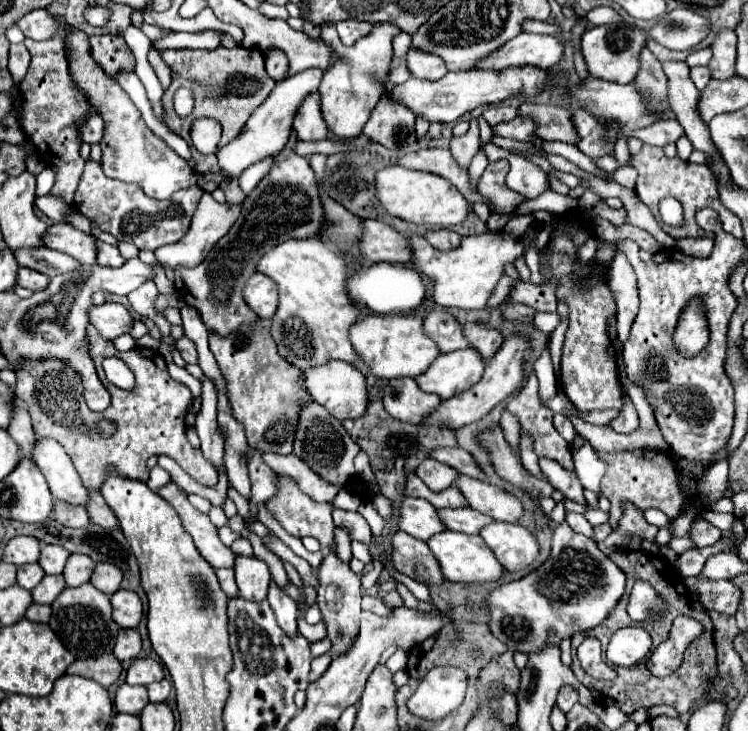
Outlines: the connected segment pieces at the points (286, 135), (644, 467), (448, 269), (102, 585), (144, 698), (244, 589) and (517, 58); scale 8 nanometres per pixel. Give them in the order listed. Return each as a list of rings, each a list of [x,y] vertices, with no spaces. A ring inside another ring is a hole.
[[[310,67],[306,71],[296,73],[294,77],[288,77],[284,83],[276,83],[270,97],[252,113],[252,117],[248,119],[242,133],[234,141],[230,141],[230,145],[218,149],[216,155],[218,155],[218,163],[220,163],[224,177],[238,177],[246,167],[258,163],[260,159],[264,159],[268,155],[278,153],[278,149],[284,149],[286,141],[290,139],[292,121],[298,113],[298,107],[304,103],[306,97],[310,97],[312,93],[318,91],[322,75],[324,75],[322,69]]]
[[[620,451],[618,459],[606,459],[606,457],[602,457],[602,459],[608,463],[608,471],[602,479],[600,493],[604,497],[608,497],[612,503],[612,509],[610,509],[612,527],[616,527],[616,523],[620,519],[620,501],[622,499],[632,501],[642,511],[646,511],[650,507],[660,509],[670,519],[674,519],[682,513],[686,503],[684,503],[684,497],[680,495],[680,481],[678,481],[676,467],[666,453],[662,453],[662,451]]]
[[[484,231],[480,235],[468,235],[460,239],[460,245],[450,251],[434,249],[422,237],[410,237],[410,245],[414,247],[414,261],[418,273],[426,275],[434,281],[434,301],[446,309],[482,309],[492,297],[500,277],[504,275],[504,267],[514,263],[524,253],[522,239],[514,239],[504,231]]]
[[[98,563],[90,577],[90,583],[106,595],[112,595],[114,591],[118,591],[120,581],[122,581],[122,571],[112,563]]]
[[[122,685],[116,691],[114,705],[118,713],[132,713],[138,715],[146,705],[148,705],[148,693],[146,687],[132,687],[132,685]]]
[[[238,555],[234,573],[236,573],[236,583],[240,589],[240,595],[244,599],[254,601],[254,603],[260,603],[266,599],[272,575],[264,561],[260,561],[256,557]]]
[[[520,33],[514,41],[508,41],[498,53],[480,61],[482,69],[504,69],[506,65],[536,65],[536,67],[552,67],[560,63],[564,55],[564,45],[560,39],[550,35],[534,35]]]

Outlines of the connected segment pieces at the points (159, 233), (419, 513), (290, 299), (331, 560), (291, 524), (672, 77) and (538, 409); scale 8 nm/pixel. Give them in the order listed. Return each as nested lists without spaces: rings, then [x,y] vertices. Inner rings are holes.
[[[88,159],[74,195],[74,205],[84,217],[96,221],[102,231],[108,231],[118,241],[128,241],[134,243],[138,249],[150,251],[170,243],[178,243],[186,235],[194,217],[194,209],[204,193],[198,185],[194,185],[194,191],[174,193],[168,201],[154,201],[146,197],[138,185],[110,179],[104,173],[94,173],[94,169],[102,167],[100,163]]]
[[[406,497],[400,525],[402,531],[406,531],[408,535],[420,541],[428,541],[432,535],[442,533],[446,529],[446,525],[442,525],[438,517],[436,507],[430,505],[426,499],[418,499],[418,497]]]
[[[316,237],[284,241],[260,259],[258,271],[278,283],[280,305],[272,317],[270,333],[278,351],[292,365],[306,371],[340,359],[362,367],[362,359],[350,343],[350,327],[360,319],[360,309],[346,293],[346,263],[336,251],[328,249]]]
[[[328,555],[322,565],[314,571],[320,579],[320,587],[318,587],[318,607],[322,611],[322,621],[326,623],[328,629],[328,639],[332,641],[332,649],[330,649],[330,657],[336,659],[344,653],[348,653],[358,637],[358,629],[360,629],[360,575],[352,573],[348,563],[342,563],[336,555]]]
[[[276,475],[276,485],[278,493],[266,501],[266,509],[274,515],[274,519],[294,537],[314,537],[322,541],[322,545],[328,545],[334,539],[334,529],[336,525],[332,523],[332,505],[330,503],[316,503],[312,501],[306,493],[300,491],[298,483],[290,477]]]
[[[666,61],[662,65],[664,65],[664,73],[668,77],[670,109],[674,111],[678,123],[684,127],[686,137],[690,139],[692,147],[696,151],[706,153],[706,165],[712,167],[716,147],[710,141],[708,125],[702,121],[702,117],[698,113],[700,93],[690,79],[690,69],[686,63],[678,63],[678,61]]]
[[[534,373],[526,379],[522,391],[506,405],[506,409],[518,417],[520,433],[532,437],[534,453],[538,457],[548,457],[566,469],[574,469],[570,444],[554,429],[554,413],[538,399],[538,379]]]

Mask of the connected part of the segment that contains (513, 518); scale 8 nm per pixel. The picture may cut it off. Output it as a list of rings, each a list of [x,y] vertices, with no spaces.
[[[460,475],[456,485],[472,509],[484,515],[490,515],[496,521],[518,523],[522,519],[524,507],[522,507],[522,501],[514,493],[504,491],[488,481],[472,479],[466,475]]]

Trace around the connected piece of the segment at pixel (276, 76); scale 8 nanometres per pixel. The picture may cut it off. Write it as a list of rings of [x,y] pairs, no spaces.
[[[280,49],[266,55],[266,71],[274,81],[284,81],[288,77],[288,63],[284,63],[284,53]]]

